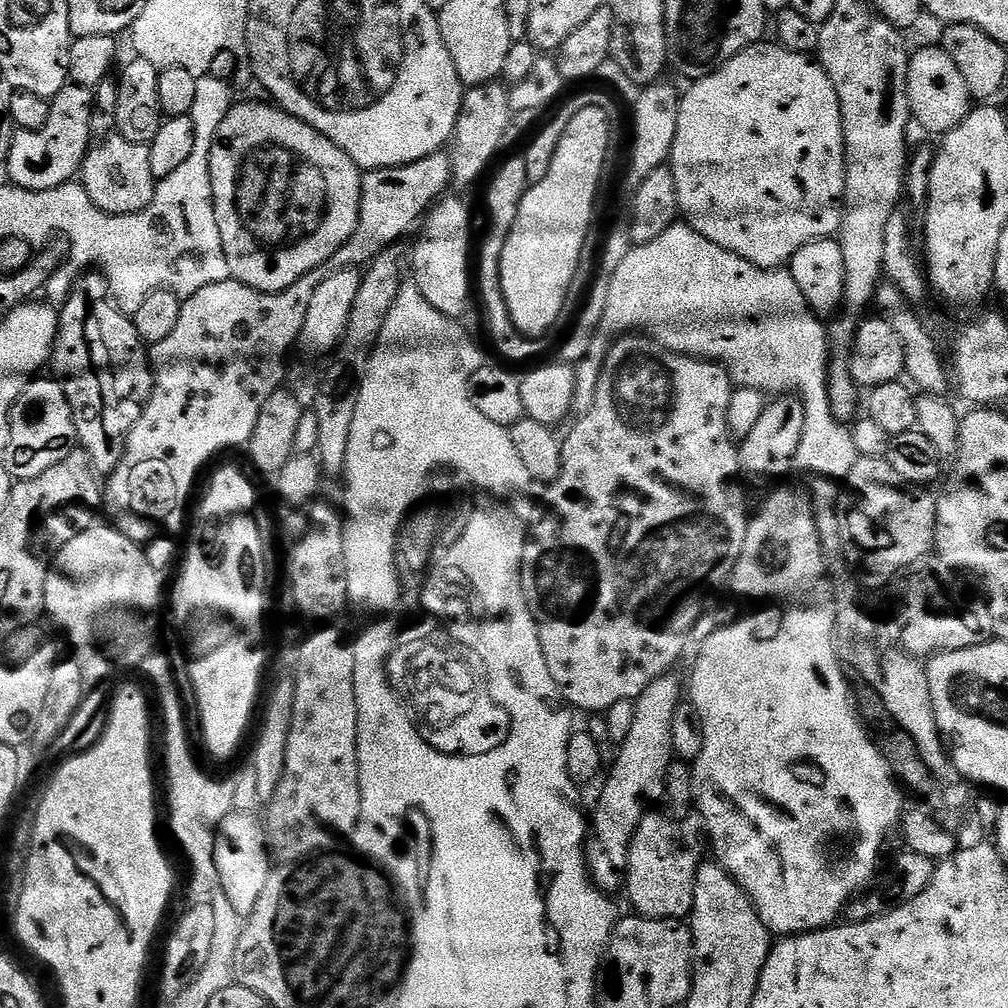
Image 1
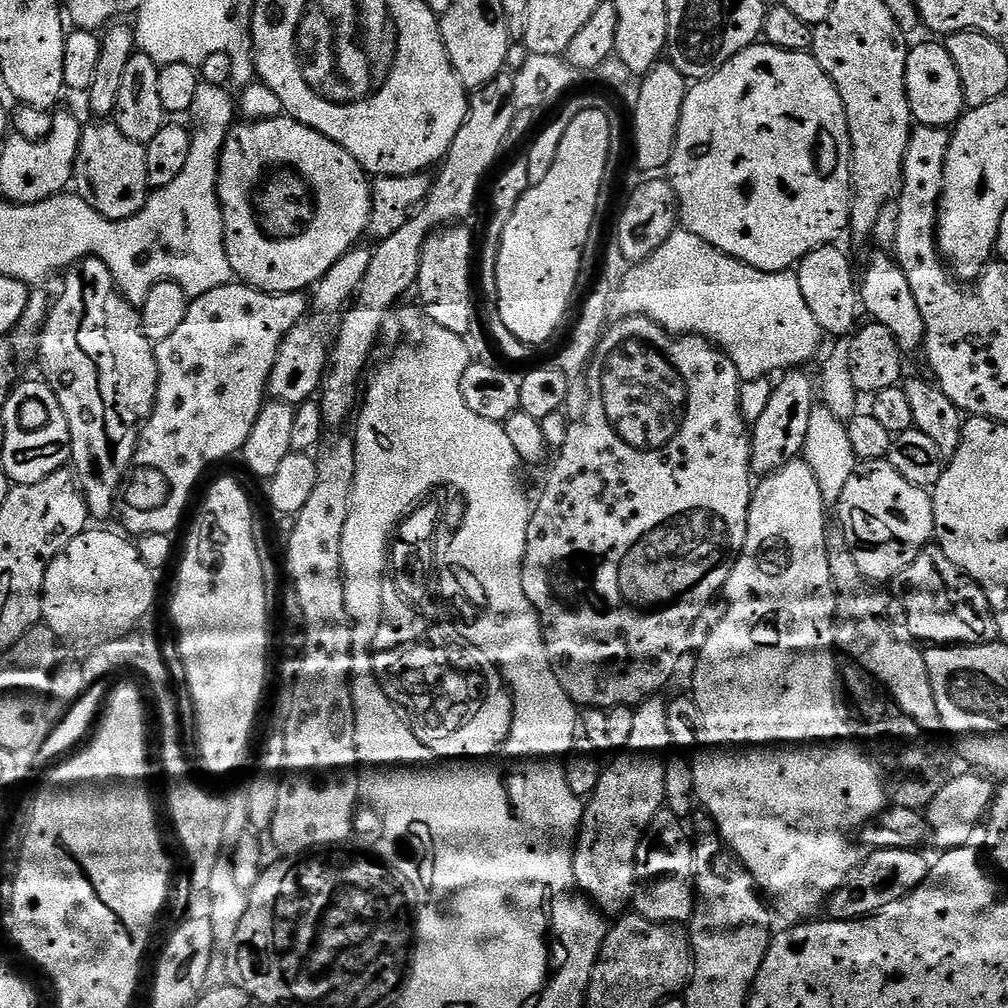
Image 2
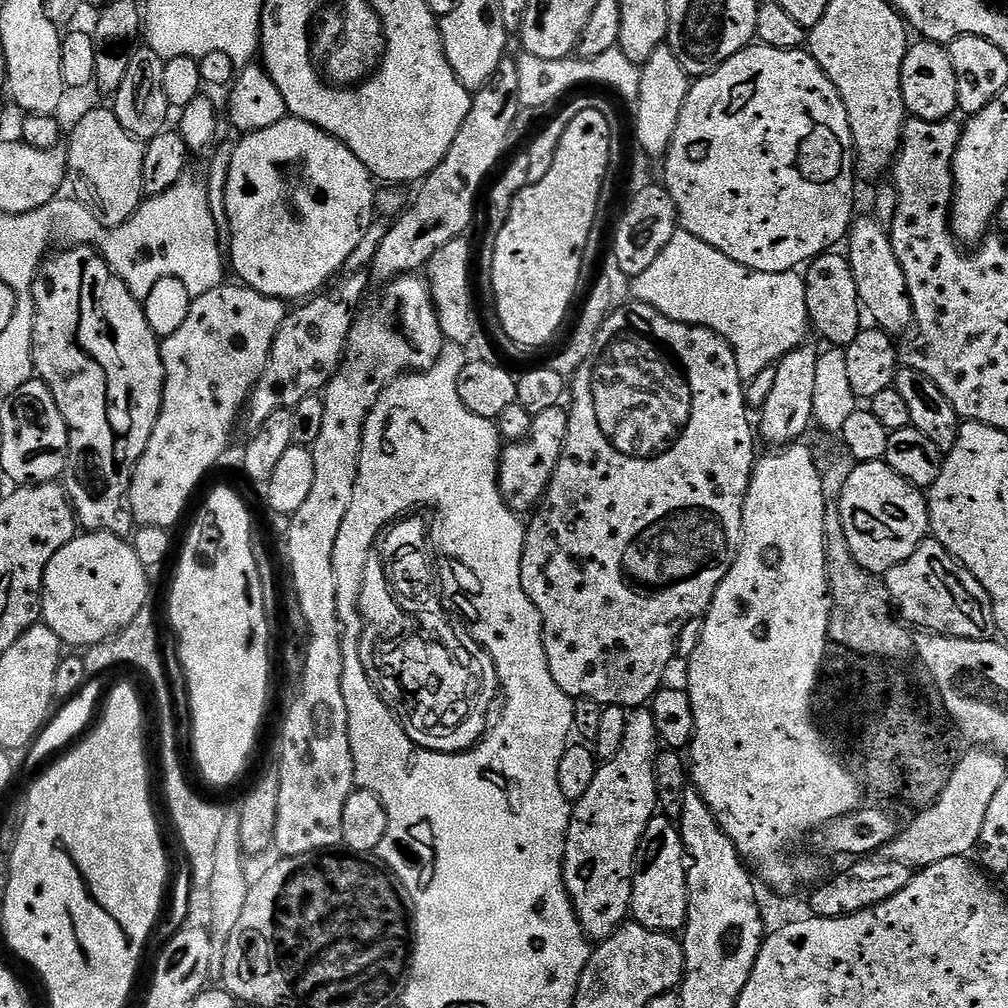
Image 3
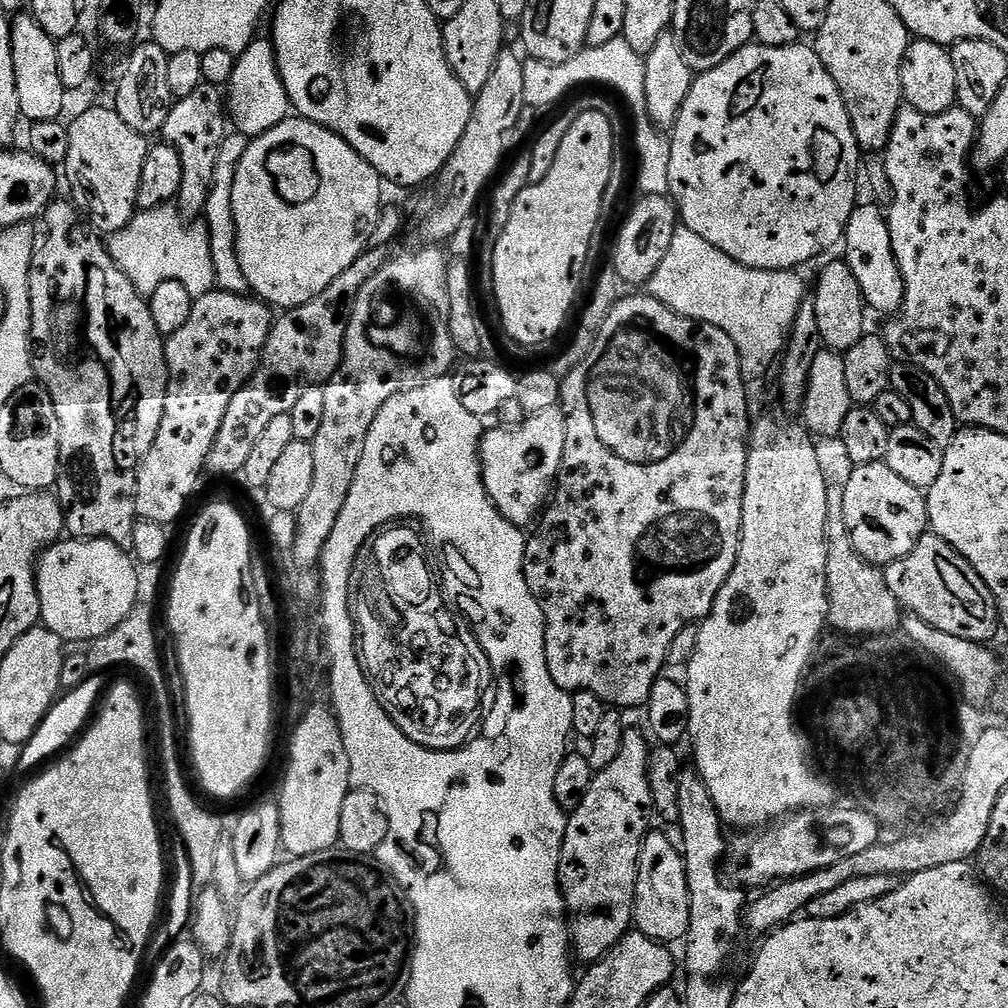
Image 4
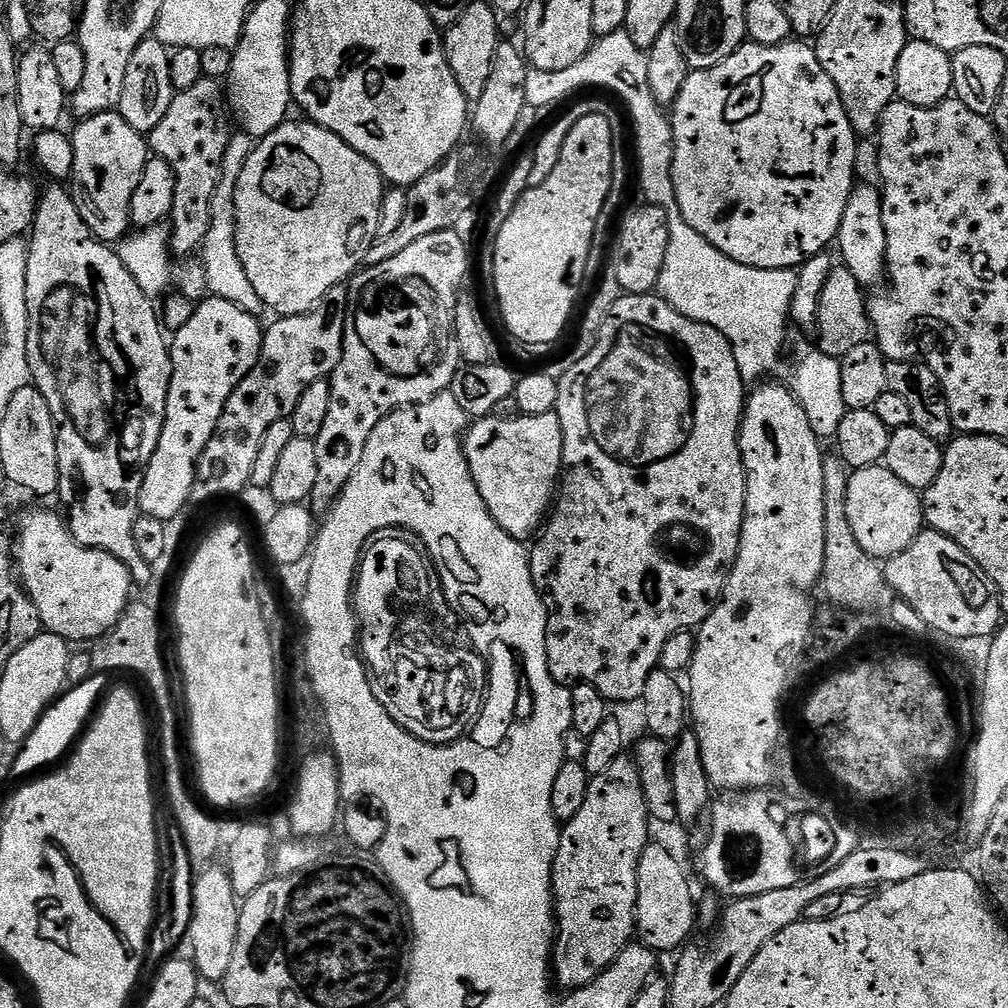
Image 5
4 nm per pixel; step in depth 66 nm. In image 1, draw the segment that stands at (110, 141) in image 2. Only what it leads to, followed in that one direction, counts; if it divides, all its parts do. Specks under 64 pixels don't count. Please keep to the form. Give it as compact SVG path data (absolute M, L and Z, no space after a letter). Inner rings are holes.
M109 134L89 147L80 166L78 180L84 185L86 194L90 194L94 206L112 216L146 210L146 206L150 206L150 198L154 198L158 183L154 170L150 170L148 145L130 142L118 134Z

